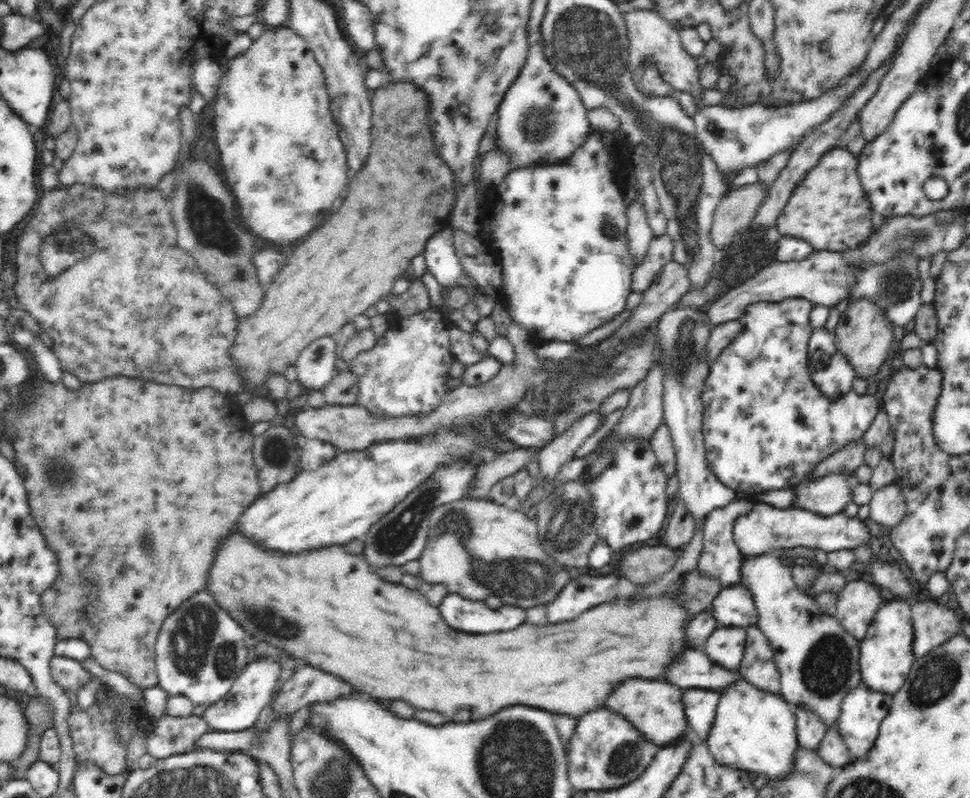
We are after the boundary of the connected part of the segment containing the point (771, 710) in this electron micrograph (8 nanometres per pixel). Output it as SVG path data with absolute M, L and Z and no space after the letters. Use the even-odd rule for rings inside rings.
M738 677L719 692L712 726L704 738L710 756L726 769L766 774L769 780L786 774L792 764L795 748L798 746L795 737L795 716L789 705L782 696L764 692L743 677Z

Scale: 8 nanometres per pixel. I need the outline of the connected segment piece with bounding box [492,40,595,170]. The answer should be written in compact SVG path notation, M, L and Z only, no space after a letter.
M542 40L529 48L525 66L504 93L495 116L493 144L498 152L508 156L511 170L568 165L576 150L582 149L595 132L576 90L556 75L552 65L546 61Z

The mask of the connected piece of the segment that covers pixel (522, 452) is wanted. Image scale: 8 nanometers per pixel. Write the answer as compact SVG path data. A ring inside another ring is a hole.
M517 447L510 452L502 453L480 466L479 476L476 478L475 489L471 498L486 498L487 490L501 478L514 475L518 470L525 470L526 464L536 460L536 454L542 447Z

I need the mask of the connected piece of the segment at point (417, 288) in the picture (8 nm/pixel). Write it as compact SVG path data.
M418 278L411 279L410 290L399 295L394 293L384 296L390 304L390 312L406 317L428 310L429 296Z

